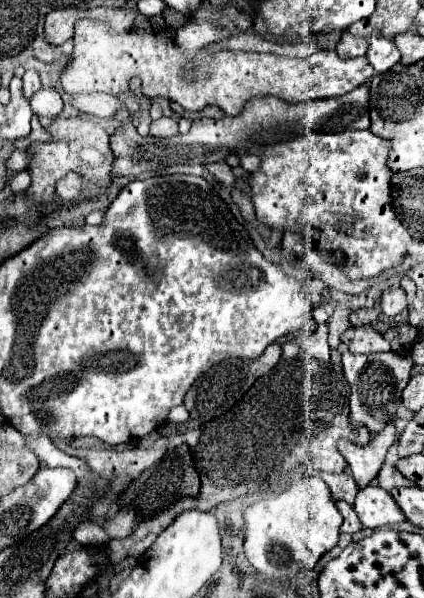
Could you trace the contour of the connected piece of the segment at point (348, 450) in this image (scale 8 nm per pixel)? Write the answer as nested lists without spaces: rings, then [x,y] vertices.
[[[387,425],[383,431],[373,435],[373,439],[365,447],[353,443],[351,439],[341,439],[337,449],[345,457],[359,489],[367,487],[377,477],[389,447],[395,445],[397,439],[399,439],[399,429],[395,425]]]

